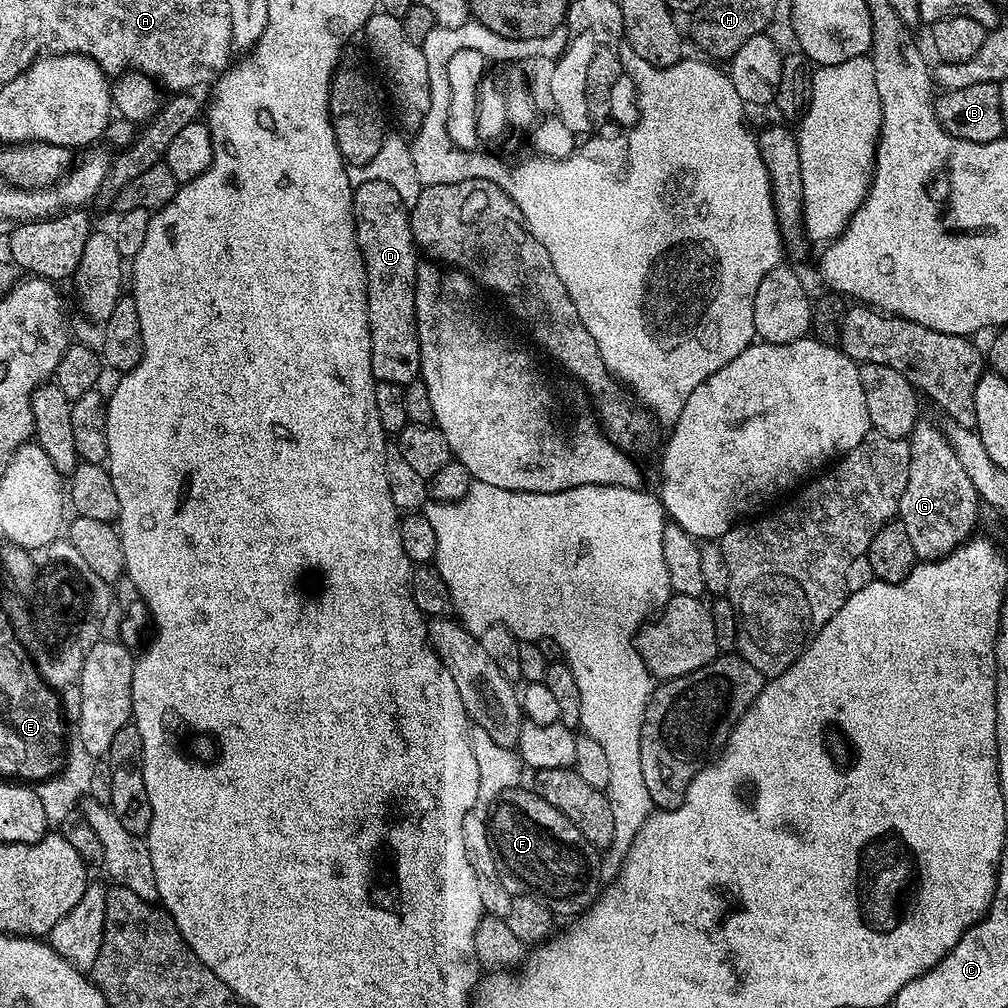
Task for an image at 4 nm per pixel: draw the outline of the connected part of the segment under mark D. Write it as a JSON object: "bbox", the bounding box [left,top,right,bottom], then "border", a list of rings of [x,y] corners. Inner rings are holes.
{"bbox":[352,182,420,384],"border":[[[362,182],[355,185],[352,194],[352,213],[356,219],[356,241],[364,259],[364,273],[368,279],[368,329],[372,347],[372,375],[379,382],[413,384],[420,374],[420,343],[416,333],[414,306],[418,249],[412,239],[410,209],[404,205],[394,186],[386,182]]]}

